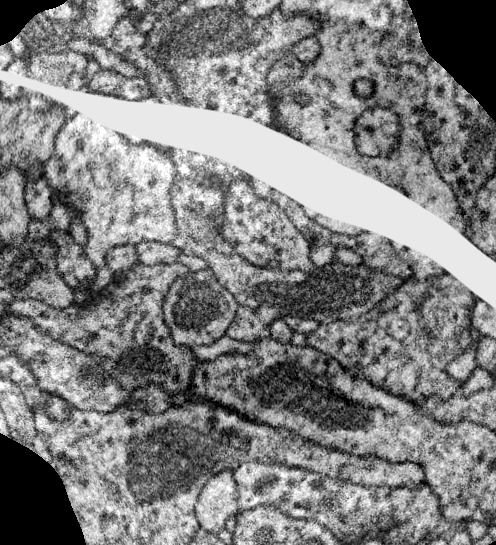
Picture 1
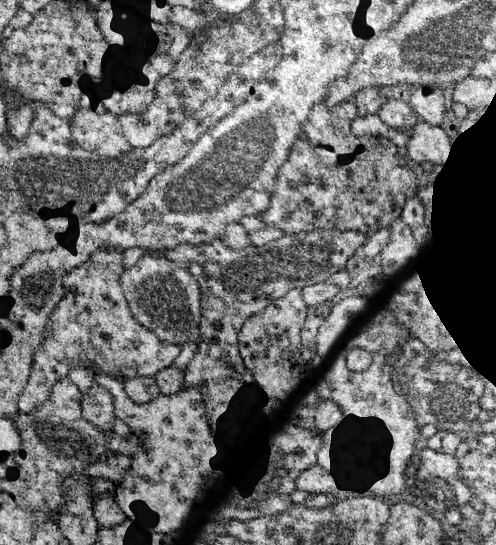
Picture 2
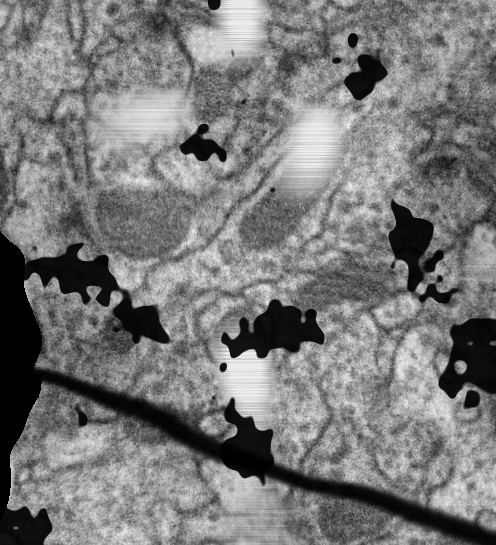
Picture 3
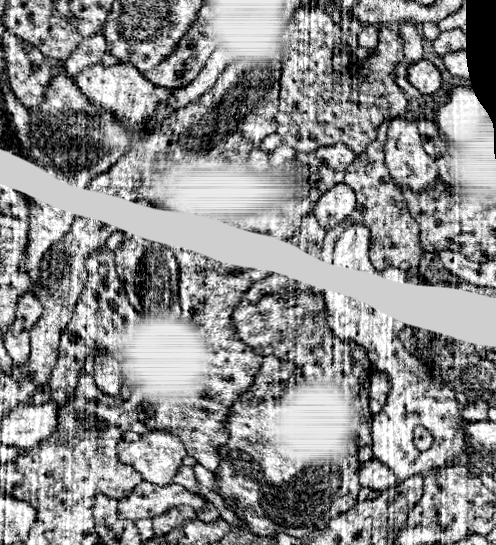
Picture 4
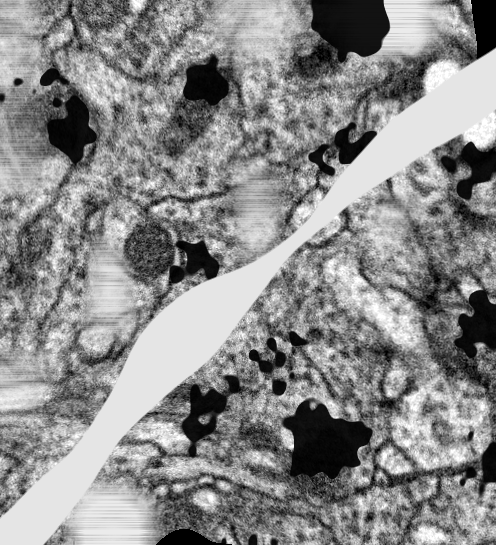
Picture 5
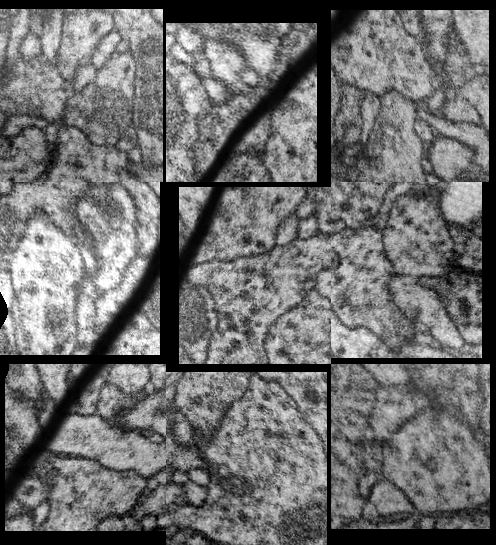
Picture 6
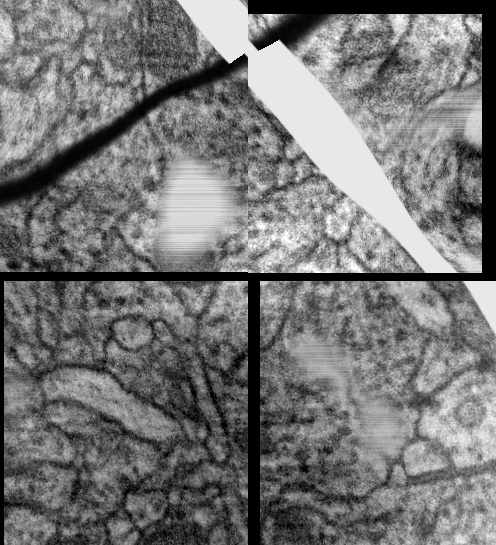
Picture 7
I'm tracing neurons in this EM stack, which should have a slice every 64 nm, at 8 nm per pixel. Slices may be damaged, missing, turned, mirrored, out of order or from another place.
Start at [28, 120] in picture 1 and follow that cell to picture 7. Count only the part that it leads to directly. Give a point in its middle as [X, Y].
[288, 408]

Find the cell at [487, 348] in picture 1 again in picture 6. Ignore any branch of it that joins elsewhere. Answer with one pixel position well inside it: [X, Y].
[370, 108]

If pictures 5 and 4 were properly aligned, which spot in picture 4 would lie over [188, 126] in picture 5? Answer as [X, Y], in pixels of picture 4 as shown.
[224, 120]

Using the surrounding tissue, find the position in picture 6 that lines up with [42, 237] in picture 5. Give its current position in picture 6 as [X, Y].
[109, 310]

